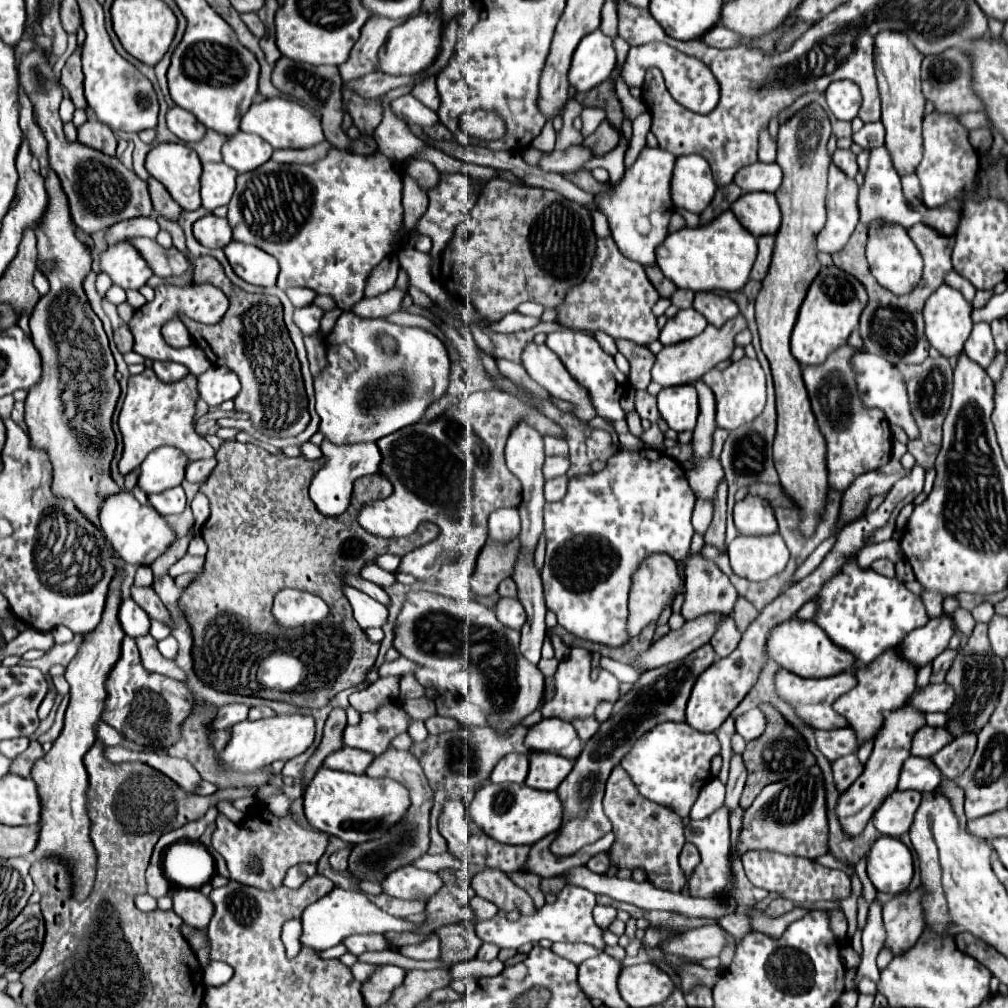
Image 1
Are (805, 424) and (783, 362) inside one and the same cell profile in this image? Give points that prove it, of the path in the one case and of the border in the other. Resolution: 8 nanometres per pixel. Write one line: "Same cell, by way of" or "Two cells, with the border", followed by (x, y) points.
Same cell, by way of (789, 417)

